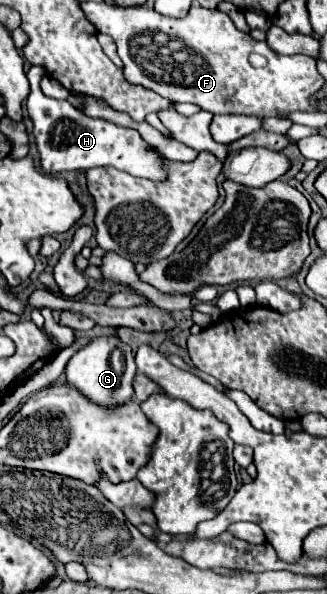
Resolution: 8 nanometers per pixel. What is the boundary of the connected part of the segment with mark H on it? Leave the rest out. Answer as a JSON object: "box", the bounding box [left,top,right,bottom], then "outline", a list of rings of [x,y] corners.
{"box":[26,66,166,180],"outline":[[[31,66],[26,73],[31,91],[26,108],[34,126],[34,138],[40,152],[40,164],[42,164],[44,174],[58,174],[58,172],[68,172],[68,170],[112,164],[114,168],[124,170],[132,176],[152,178],[152,180],[166,178],[166,172],[160,168],[160,162],[158,162],[160,158],[158,150],[146,144],[136,130],[122,128],[112,122],[88,118],[80,114],[70,102],[60,102],[46,96],[38,86],[38,80],[44,75],[46,71],[41,66]]]}

